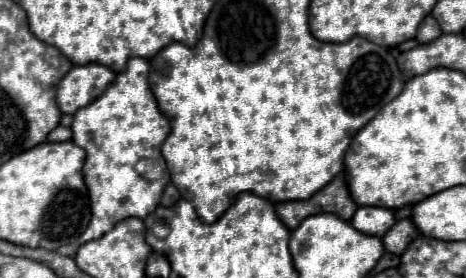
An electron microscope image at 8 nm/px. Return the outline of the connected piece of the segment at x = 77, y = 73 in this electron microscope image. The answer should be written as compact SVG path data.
M91 63L75 65L57 87L57 105L63 113L73 115L77 109L89 105L105 87L115 79L115 73L109 67Z

